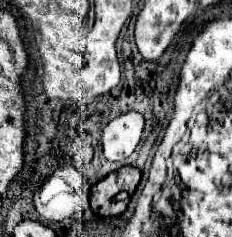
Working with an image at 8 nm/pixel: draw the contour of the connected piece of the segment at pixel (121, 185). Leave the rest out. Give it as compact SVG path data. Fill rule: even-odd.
M121 167L109 173L91 189L91 209L101 217L121 215L127 209L129 197L135 193L141 181L141 171L135 167Z

